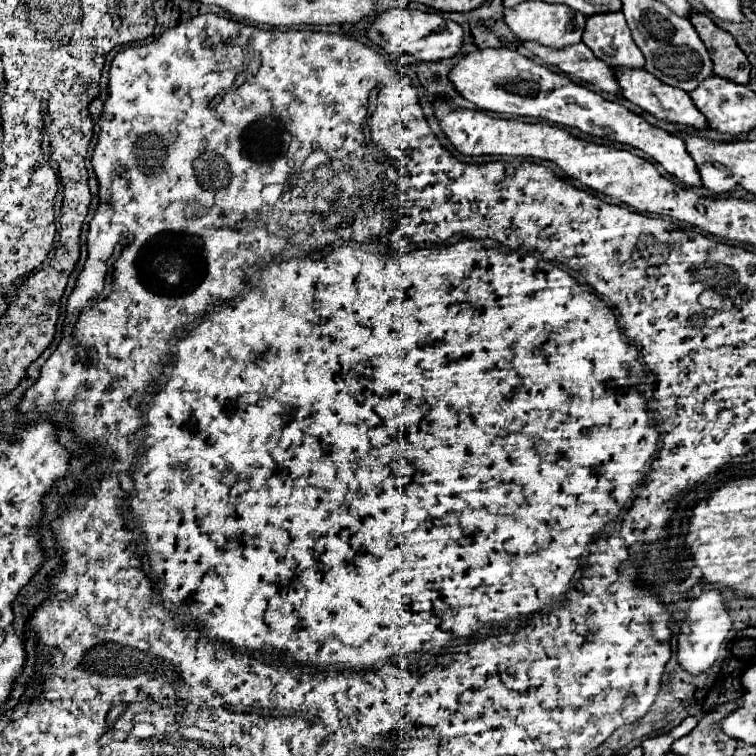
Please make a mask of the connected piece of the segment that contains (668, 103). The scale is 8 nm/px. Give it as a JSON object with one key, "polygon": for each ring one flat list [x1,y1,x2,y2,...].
{"polygon":[[614,70,618,84,622,88,622,96,626,100,630,100,632,104,640,106,642,110,646,110,648,114,656,116,658,120,666,120,672,124,682,124,682,126,692,126,696,130,712,130,706,124,706,118,702,116,702,112,698,112,696,104,690,100,690,94,678,88,670,88,668,84,662,84,656,76,650,76,650,72,646,70]]}

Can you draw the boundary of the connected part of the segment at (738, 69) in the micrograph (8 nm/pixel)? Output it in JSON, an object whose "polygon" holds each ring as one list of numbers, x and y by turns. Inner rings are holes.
{"polygon":[[694,10,690,14,690,22,698,30,712,56,714,74,746,86,750,82,750,62,746,60,746,54,740,50,736,40,726,30,718,28,708,16,696,14]]}

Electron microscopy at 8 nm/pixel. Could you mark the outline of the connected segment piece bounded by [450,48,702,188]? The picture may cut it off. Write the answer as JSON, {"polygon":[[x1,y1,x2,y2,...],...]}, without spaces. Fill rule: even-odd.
{"polygon":[[484,48,462,58,452,70,450,80,454,88,470,100,478,110,514,116,544,118,554,124,576,128,588,136,608,142,620,142,642,150,646,156,664,166,664,170,676,176,686,186,702,188,694,158,686,152,686,142,662,128,648,124,642,116,630,112,618,102,604,100,600,94,574,84,562,74,550,72,546,66,532,62,530,58,508,48]]}

